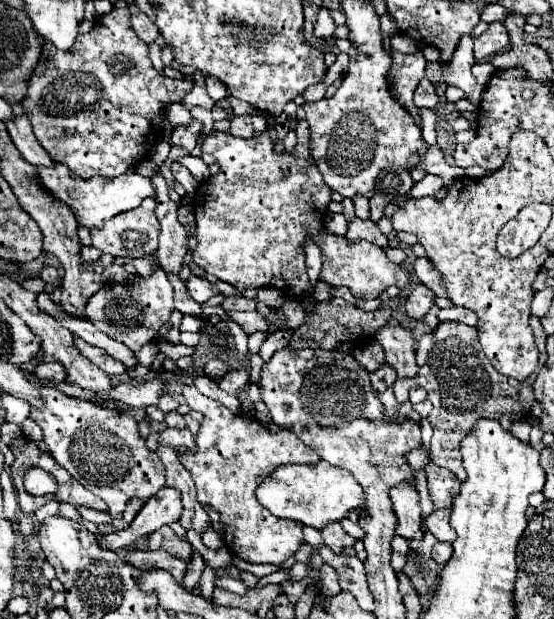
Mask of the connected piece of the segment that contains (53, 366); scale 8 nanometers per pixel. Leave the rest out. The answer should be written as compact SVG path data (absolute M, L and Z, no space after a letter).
M39 363L35 369L35 375L39 379L53 379L53 381L65 381L67 371L61 367L61 363Z

